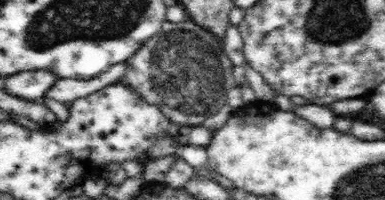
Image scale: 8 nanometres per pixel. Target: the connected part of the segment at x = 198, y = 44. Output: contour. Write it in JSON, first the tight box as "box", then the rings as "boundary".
{"box":[122,20,233,125],"boundary":[[[191,20],[179,23],[166,21],[158,34],[147,40],[147,43],[131,56],[127,68],[128,72],[122,78],[123,82],[139,93],[141,99],[159,105],[163,116],[170,117],[178,125],[202,125],[208,115],[215,114],[223,108],[226,103],[226,93],[233,84],[231,77],[233,68],[224,52],[224,42]]]}

